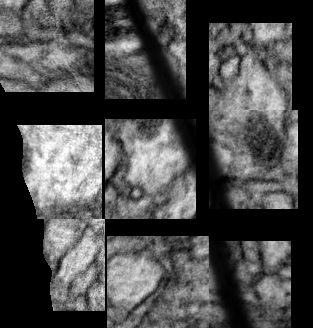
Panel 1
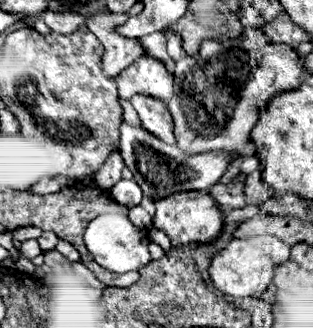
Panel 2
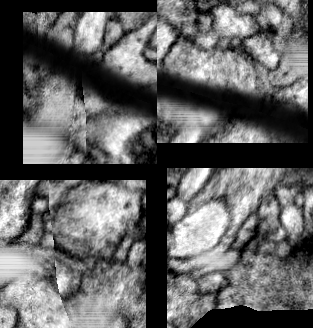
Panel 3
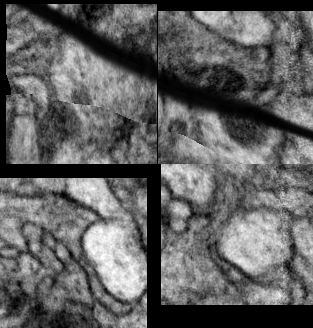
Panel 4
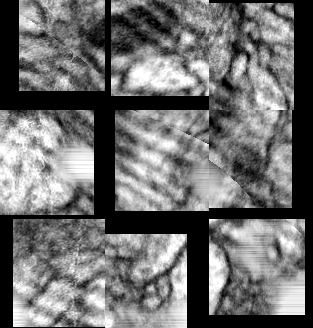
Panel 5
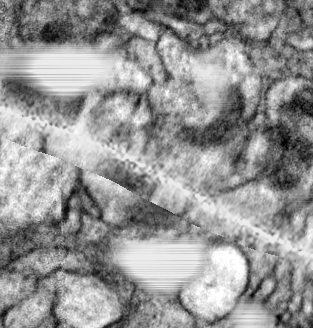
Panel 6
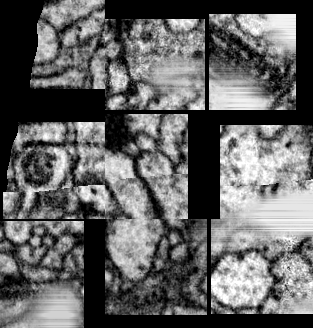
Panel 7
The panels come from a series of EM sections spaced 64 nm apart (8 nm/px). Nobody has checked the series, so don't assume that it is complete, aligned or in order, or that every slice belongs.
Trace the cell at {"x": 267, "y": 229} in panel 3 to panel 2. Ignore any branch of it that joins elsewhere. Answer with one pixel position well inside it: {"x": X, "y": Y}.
{"x": 48, "y": 240}

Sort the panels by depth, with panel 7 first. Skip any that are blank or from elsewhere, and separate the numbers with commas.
7, 5, 1, 4, 6, 2, 3

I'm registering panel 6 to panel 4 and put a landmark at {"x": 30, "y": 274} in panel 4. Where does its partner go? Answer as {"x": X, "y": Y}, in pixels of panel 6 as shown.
{"x": 303, "y": 311}

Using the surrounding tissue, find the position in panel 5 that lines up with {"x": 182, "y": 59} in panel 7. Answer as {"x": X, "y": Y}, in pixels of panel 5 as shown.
{"x": 208, "y": 33}

